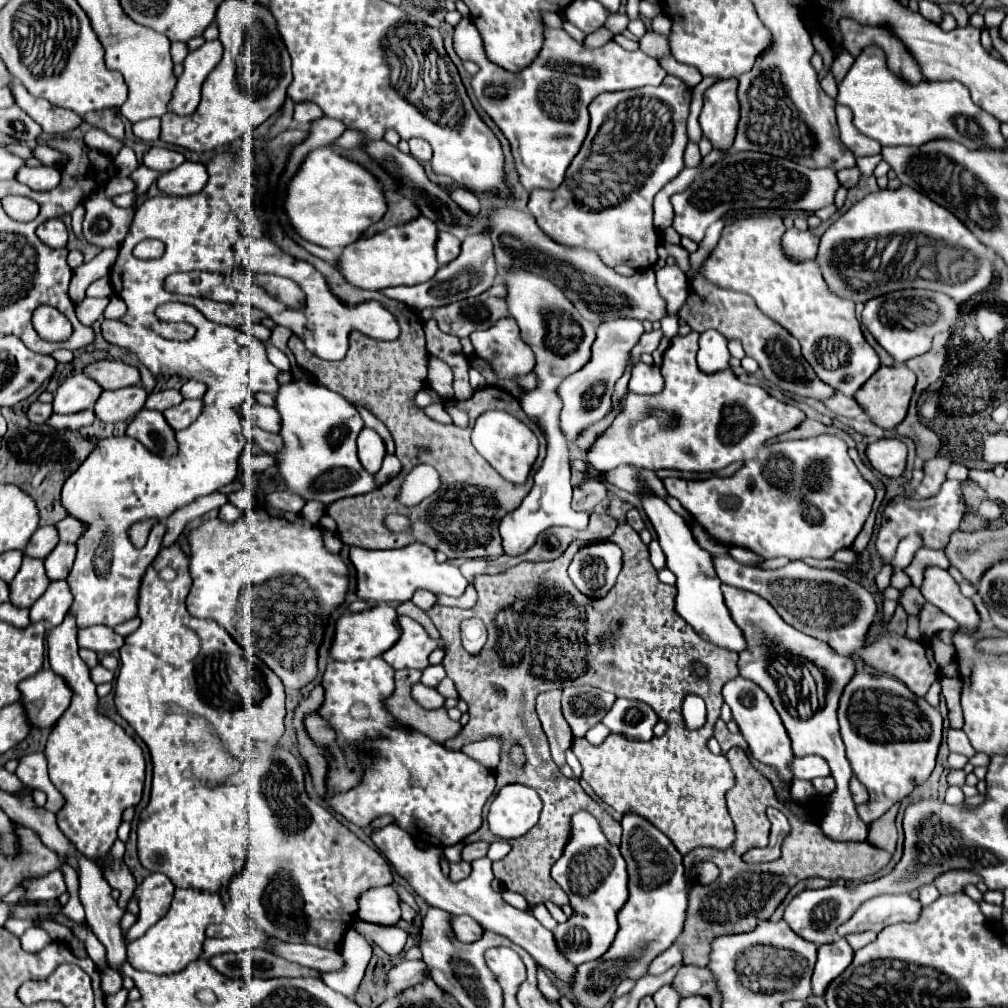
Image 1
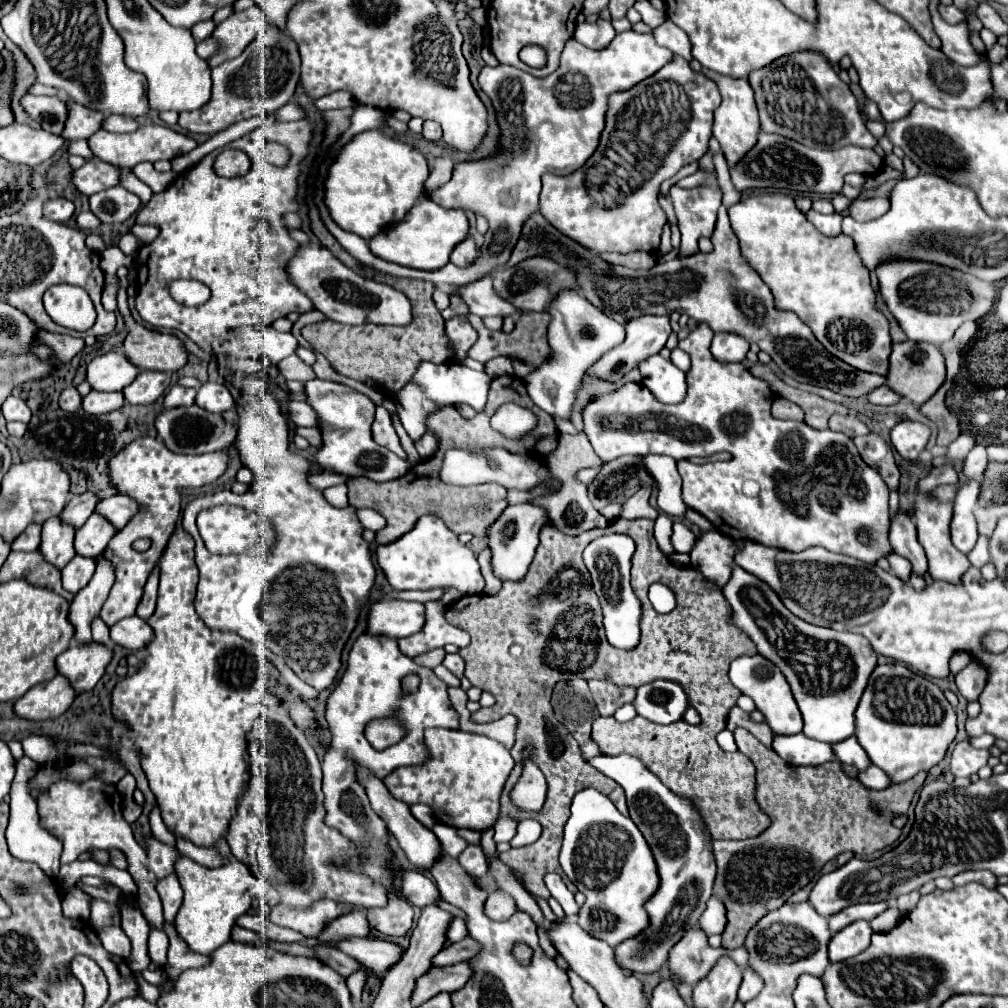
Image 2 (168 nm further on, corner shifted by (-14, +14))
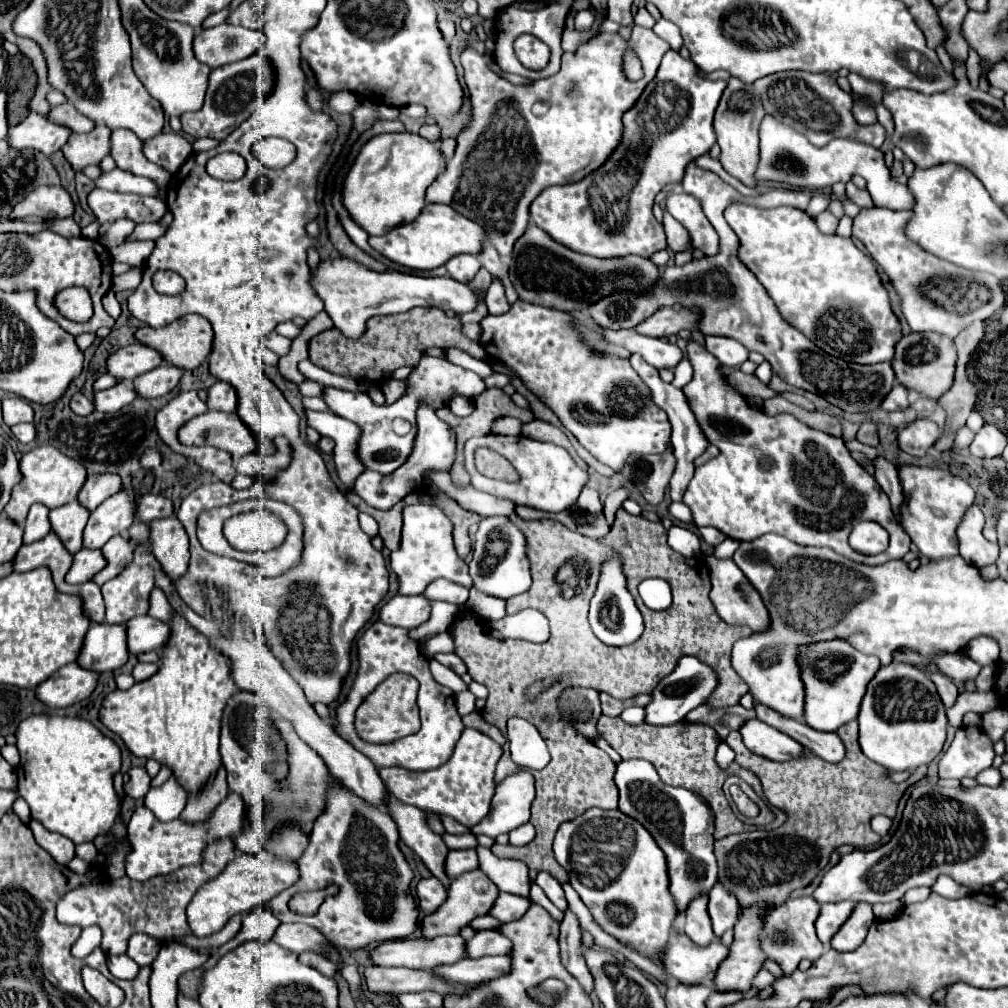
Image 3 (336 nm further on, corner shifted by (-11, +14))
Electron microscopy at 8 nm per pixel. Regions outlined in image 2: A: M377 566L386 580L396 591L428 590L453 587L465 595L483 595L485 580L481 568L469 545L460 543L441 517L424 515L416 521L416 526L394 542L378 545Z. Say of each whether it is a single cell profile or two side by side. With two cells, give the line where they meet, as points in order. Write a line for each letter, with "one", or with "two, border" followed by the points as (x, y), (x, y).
A: one

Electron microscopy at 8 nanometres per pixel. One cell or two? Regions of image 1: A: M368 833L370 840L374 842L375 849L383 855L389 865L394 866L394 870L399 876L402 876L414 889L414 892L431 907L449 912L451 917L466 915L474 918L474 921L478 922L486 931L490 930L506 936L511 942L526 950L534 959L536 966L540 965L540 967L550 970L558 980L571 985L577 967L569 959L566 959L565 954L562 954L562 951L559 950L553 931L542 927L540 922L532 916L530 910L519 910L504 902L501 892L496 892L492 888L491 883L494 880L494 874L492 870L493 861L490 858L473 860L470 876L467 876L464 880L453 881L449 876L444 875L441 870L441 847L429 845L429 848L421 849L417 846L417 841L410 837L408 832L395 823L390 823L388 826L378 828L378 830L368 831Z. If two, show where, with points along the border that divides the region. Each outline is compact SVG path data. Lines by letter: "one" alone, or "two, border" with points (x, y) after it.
A: one

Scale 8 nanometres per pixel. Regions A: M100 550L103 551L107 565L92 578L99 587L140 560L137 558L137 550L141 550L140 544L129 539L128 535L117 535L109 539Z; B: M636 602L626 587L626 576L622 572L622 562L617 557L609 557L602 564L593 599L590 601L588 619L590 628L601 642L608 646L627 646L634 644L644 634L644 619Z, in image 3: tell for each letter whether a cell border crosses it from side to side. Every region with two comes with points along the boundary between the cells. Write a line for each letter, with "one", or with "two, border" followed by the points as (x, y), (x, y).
A: one
B: one

